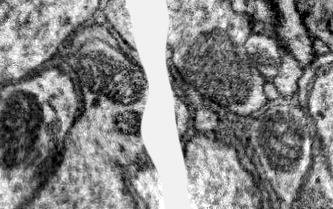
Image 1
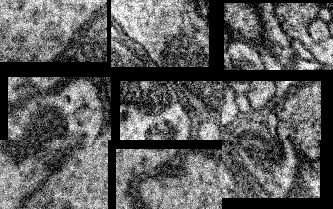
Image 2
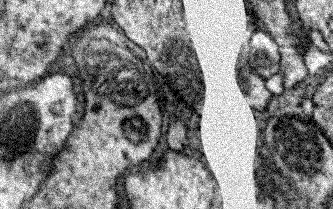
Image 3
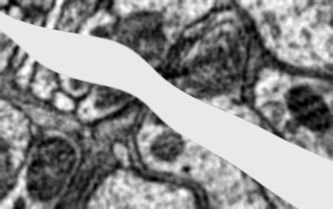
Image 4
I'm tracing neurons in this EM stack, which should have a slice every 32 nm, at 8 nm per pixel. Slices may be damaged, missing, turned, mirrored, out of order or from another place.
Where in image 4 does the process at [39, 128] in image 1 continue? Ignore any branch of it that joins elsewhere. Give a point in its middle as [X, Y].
[314, 114]

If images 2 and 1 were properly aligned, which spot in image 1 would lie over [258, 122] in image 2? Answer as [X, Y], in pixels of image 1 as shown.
[287, 103]

